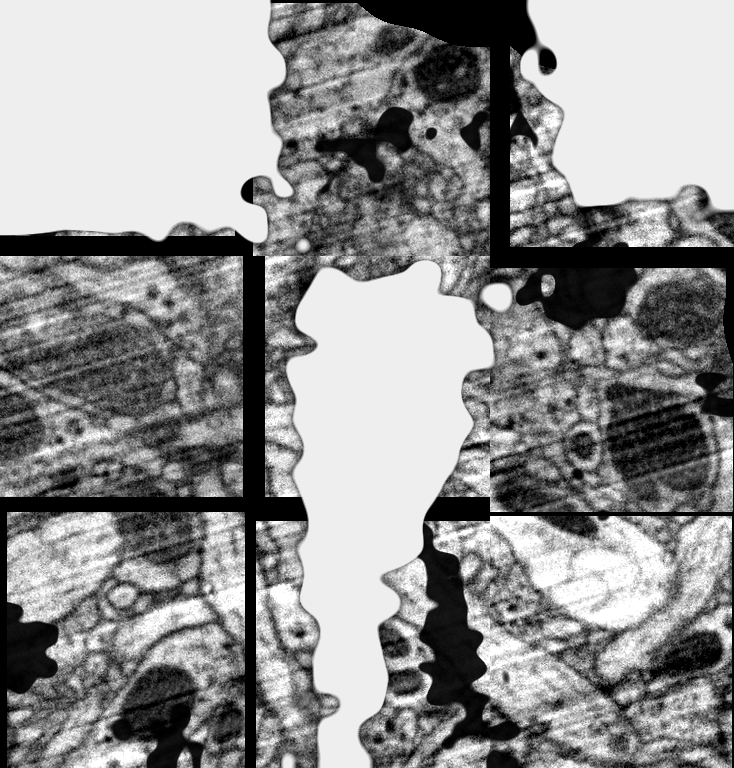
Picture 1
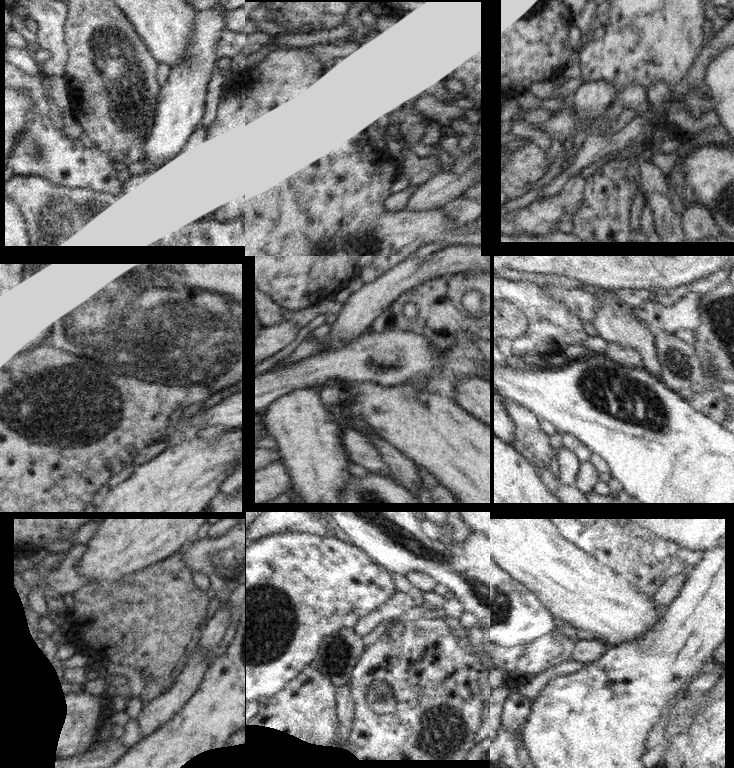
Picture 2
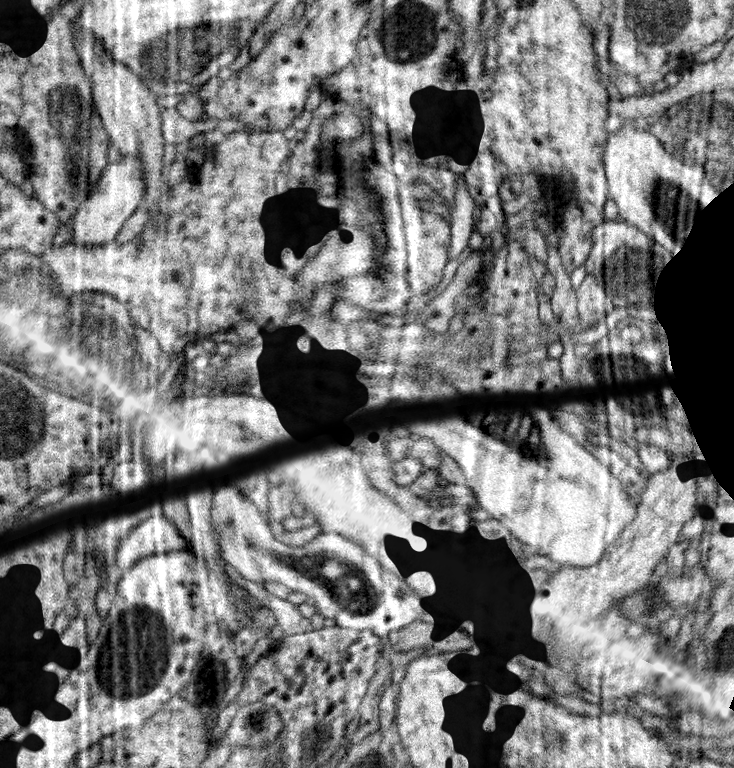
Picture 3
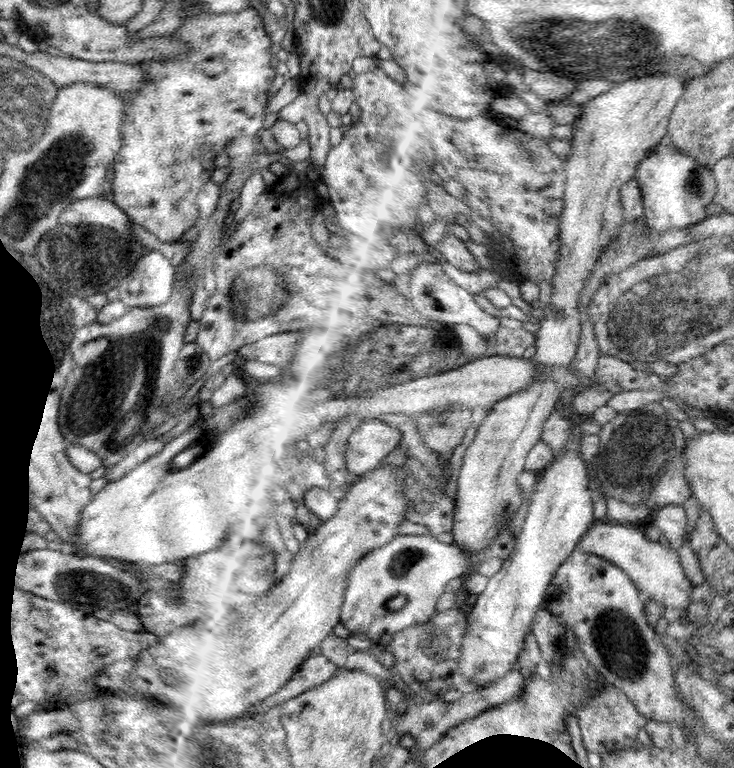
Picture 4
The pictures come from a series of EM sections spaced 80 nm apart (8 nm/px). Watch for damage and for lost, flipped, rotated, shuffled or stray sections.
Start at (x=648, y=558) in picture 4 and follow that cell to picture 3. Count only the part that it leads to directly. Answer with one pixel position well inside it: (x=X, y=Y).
(x=158, y=535)

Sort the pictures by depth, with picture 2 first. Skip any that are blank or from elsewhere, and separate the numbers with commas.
2, 3, 1, 4

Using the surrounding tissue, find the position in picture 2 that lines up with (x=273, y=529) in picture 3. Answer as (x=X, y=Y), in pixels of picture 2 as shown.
(x=422, y=522)

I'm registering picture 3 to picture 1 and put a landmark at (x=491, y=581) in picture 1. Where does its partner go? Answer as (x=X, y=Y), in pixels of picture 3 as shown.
(x=440, y=498)

